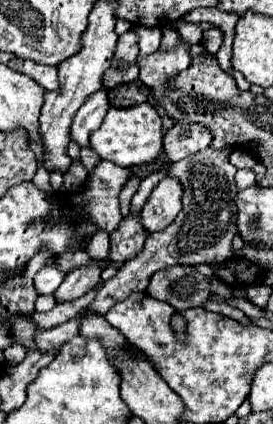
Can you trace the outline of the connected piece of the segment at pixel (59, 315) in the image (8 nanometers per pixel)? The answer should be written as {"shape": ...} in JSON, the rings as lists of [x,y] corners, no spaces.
{"shape":[[[101,280],[95,288],[73,302],[56,304],[53,309],[45,313],[35,311],[33,315],[29,316],[29,321],[39,329],[49,329],[75,317],[82,309],[88,307],[93,302],[102,282],[104,281]]]}

